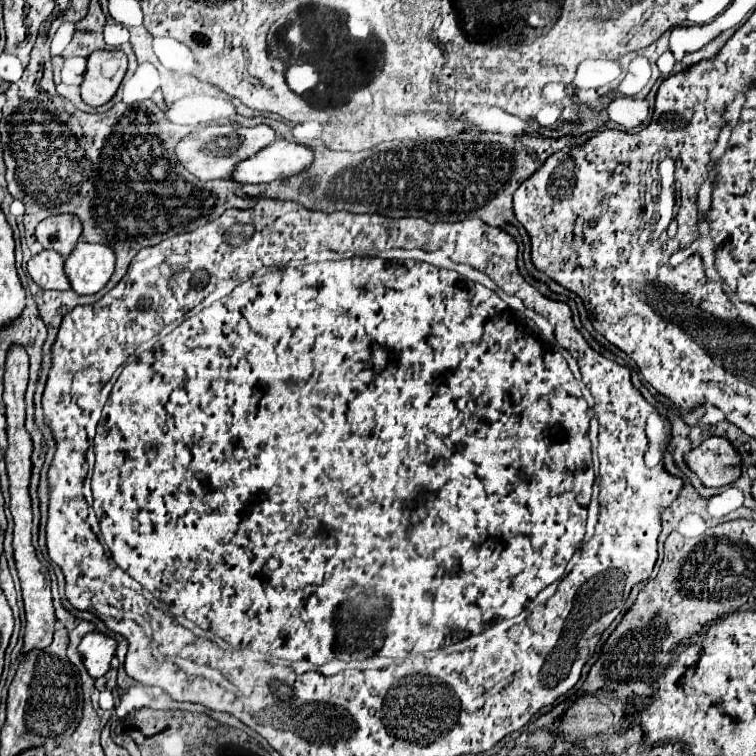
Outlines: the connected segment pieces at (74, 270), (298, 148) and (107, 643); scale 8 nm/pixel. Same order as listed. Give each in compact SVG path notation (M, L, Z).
M81 241L65 259L71 289L79 295L99 293L115 271L115 251L103 243Z
M277 139L269 149L261 149L255 157L241 161L239 169L235 169L235 181L239 183L271 183L277 179L295 177L311 167L315 153L311 147Z
M91 631L81 639L79 655L93 679L103 677L109 671L111 659L115 655L115 647L117 647L117 641L99 631Z

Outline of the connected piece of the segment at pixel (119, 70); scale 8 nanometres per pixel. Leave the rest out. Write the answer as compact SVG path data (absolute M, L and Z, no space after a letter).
M99 49L91 53L85 79L81 83L81 97L87 105L105 105L119 89L127 71L127 57L123 51Z

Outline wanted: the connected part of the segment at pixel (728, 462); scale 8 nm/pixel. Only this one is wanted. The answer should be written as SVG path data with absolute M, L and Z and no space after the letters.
M709 437L685 455L705 487L723 487L741 477L741 455L725 437Z

